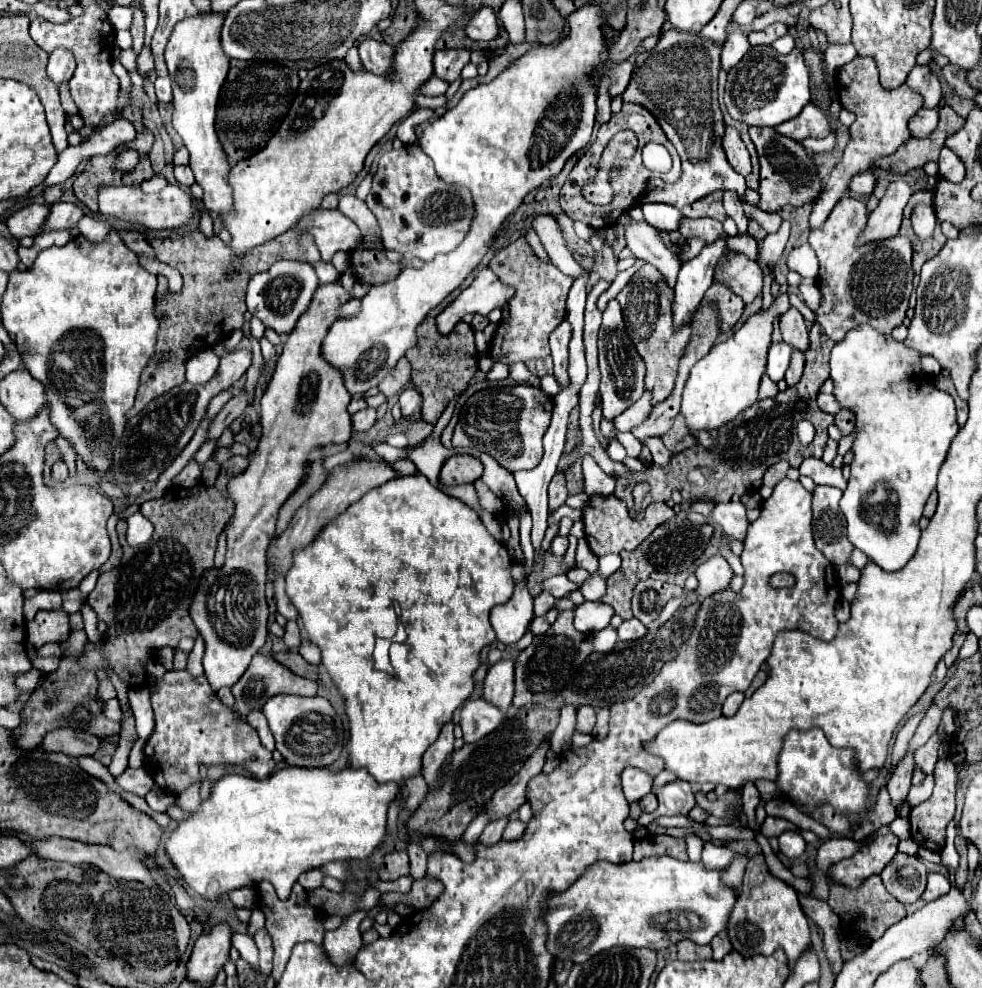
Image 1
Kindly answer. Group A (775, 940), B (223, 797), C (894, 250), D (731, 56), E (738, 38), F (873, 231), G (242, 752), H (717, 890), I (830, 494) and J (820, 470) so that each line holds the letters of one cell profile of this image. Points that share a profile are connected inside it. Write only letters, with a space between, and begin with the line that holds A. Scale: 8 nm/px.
A
B
C
D E
F
G
H
I
J

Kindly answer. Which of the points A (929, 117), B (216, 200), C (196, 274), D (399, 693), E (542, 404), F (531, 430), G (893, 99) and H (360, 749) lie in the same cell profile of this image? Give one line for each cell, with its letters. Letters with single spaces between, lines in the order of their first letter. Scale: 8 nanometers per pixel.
A
B
C
D H
E F
G

